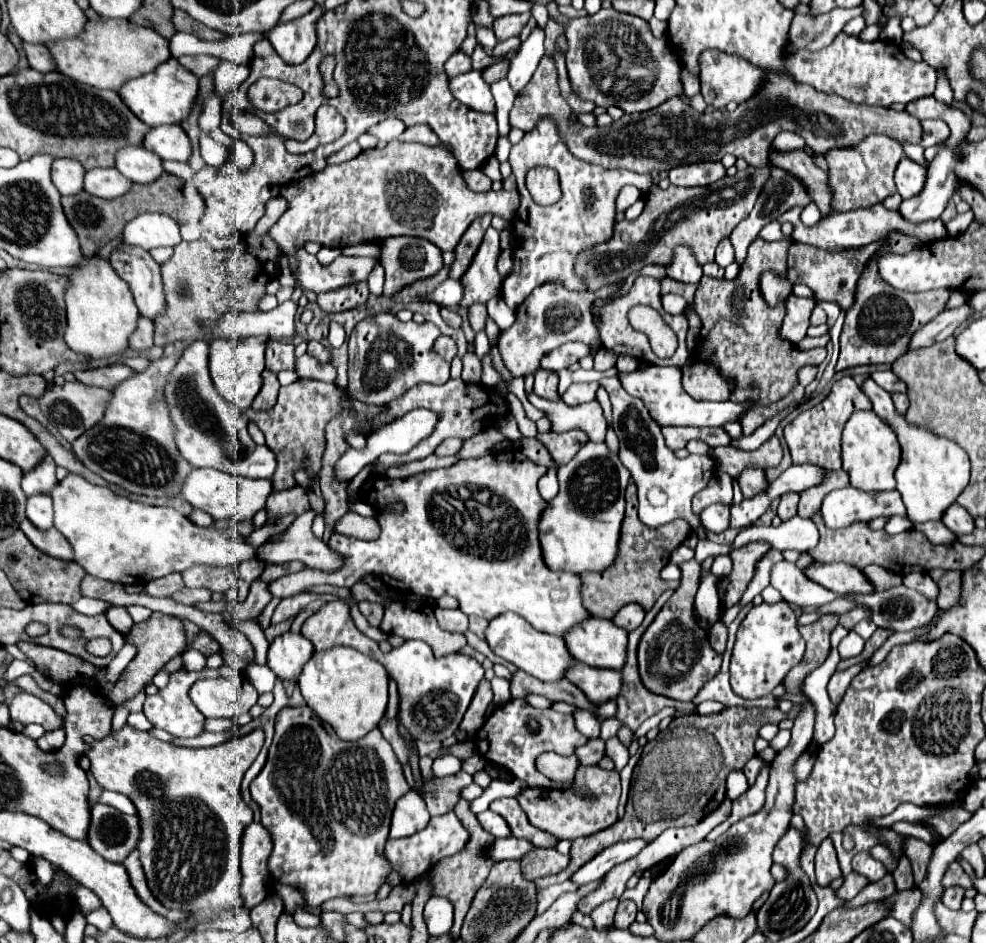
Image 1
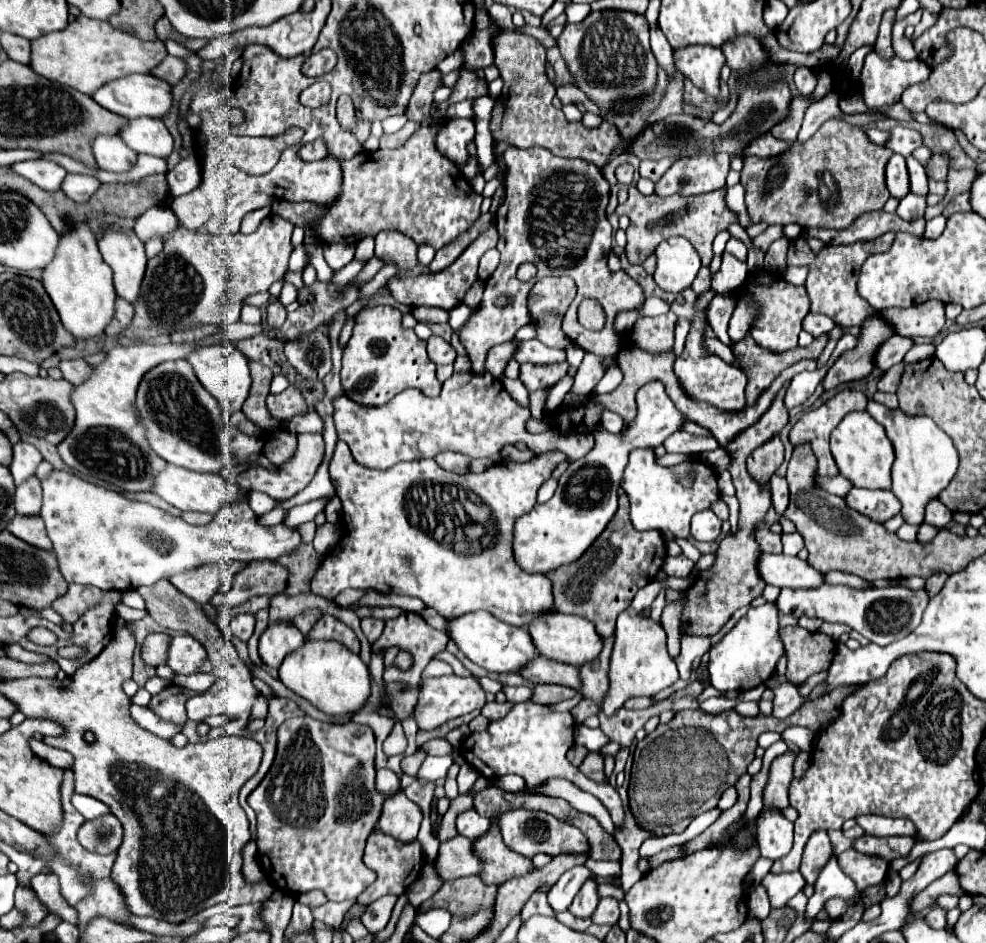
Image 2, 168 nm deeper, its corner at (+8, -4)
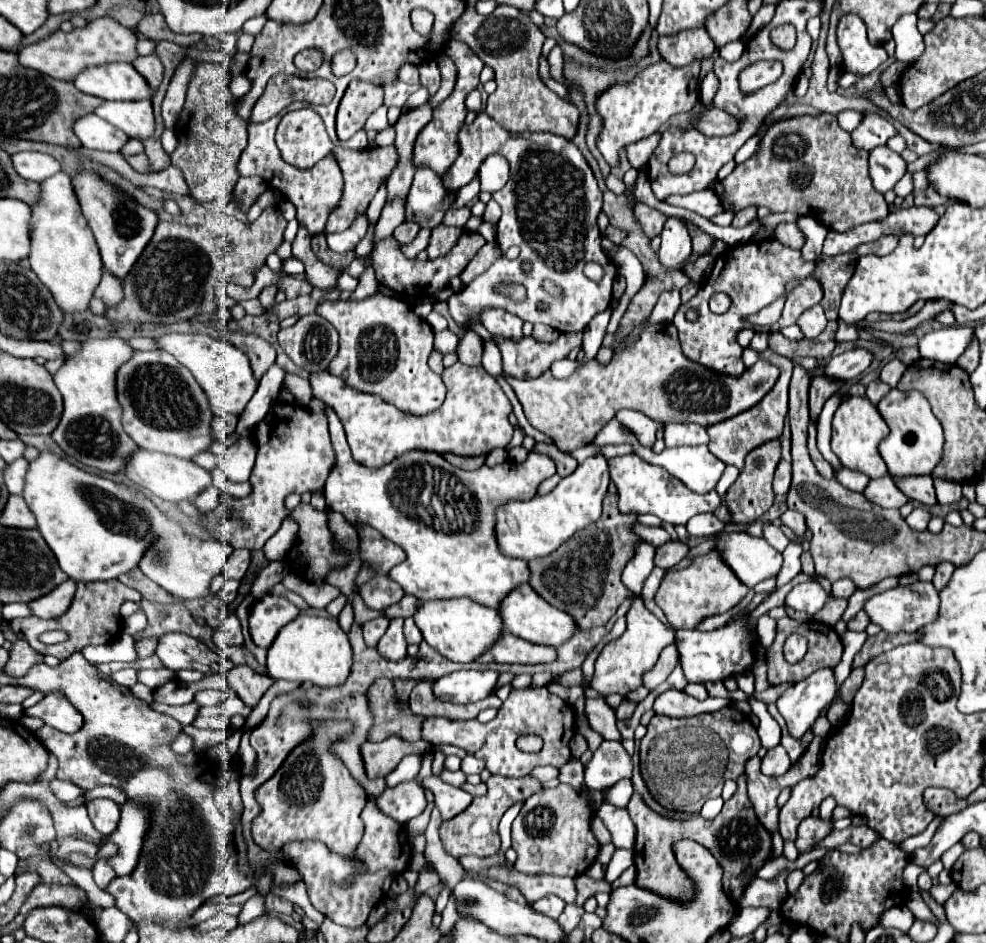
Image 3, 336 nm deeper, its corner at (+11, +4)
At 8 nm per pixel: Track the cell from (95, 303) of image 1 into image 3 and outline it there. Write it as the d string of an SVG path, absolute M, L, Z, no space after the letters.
M59 171L41 183L41 197L37 207L33 207L29 261L31 269L53 293L53 299L63 313L83 313L89 309L93 291L97 289L103 275L103 263L95 237L81 213L71 177L65 171Z

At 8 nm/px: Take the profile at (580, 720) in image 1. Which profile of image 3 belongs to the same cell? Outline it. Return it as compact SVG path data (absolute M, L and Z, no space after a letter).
M603 741L593 753L593 759L585 765L585 783L591 789L605 789L619 779L631 777L631 757L619 741Z

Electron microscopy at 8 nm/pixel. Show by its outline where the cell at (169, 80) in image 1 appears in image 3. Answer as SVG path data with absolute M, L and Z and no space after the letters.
M109 63L85 69L73 83L79 91L107 101L141 101L153 97L145 77L139 75L129 63Z

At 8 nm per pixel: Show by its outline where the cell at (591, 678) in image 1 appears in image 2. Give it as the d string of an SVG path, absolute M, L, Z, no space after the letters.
M548 657L532 659L526 667L522 667L518 671L518 675L532 681L534 685L556 683L556 685L566 685L566 687L578 689L578 669L574 665L552 661Z

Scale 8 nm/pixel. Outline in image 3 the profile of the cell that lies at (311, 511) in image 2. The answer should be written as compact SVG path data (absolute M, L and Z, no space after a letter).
M287 515L285 523L281 523L279 531L263 547L267 559L271 559L271 561L283 559L285 551L289 551L289 547L293 547L293 539L297 539L297 523L293 523L293 517Z

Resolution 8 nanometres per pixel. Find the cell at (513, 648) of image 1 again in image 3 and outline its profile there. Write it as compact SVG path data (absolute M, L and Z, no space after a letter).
M441 599L441 601L423 601L415 613L415 623L423 633L423 639L435 647L441 655L457 663L473 663L477 657L489 651L497 639L501 639L503 619L497 609L473 603L471 599Z

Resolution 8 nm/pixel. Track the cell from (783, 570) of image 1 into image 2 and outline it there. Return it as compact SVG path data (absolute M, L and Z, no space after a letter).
M822 585L816 589L782 589L778 609L794 617L818 617L828 623L846 623L876 645L890 645L910 635L922 621L930 597L924 589L910 591L906 587L852 589L844 585Z

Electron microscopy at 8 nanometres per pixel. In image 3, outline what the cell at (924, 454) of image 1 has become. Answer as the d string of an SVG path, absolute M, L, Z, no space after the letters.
M891 389L885 399L877 405L881 417L889 425L891 433L887 439L879 445L879 453L883 461L889 467L891 477L901 477L901 475L931 475L937 463L941 461L943 455L943 427L937 421L937 417L931 411L929 401L919 393L919 391L897 391Z

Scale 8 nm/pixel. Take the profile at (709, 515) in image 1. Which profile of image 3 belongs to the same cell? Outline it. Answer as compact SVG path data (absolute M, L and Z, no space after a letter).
M701 513L701 515L695 515L689 519L687 523L687 531L695 537L709 537L709 535L715 535L719 533L721 529L725 527L723 521L719 521L713 513Z

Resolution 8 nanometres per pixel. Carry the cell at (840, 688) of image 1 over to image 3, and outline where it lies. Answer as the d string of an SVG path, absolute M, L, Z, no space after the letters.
M665 691L655 699L653 711L655 713L663 713L667 717L693 717L699 713L707 713L707 711L718 711L722 709L726 703L726 699L708 697L704 701L699 701L683 691Z

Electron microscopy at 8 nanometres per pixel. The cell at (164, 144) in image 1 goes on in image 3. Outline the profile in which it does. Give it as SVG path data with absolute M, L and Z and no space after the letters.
M105 101L95 113L125 131L133 139L149 139L155 133L155 115L151 101Z

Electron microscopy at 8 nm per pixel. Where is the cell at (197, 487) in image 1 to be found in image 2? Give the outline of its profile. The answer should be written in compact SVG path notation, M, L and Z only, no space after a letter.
M166 465L156 475L152 491L158 497L162 497L166 503L174 505L180 511L200 511L200 513L212 513L212 515L216 515L216 511L224 503L228 503L230 499L238 499L238 497L244 495L238 485L230 485L220 475L214 475L214 473L196 473L196 471L188 471L188 469L174 467L174 465Z

